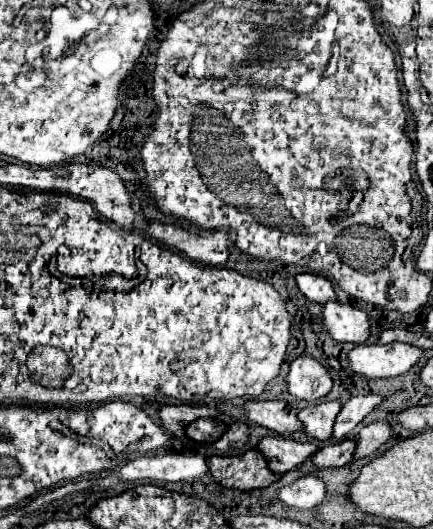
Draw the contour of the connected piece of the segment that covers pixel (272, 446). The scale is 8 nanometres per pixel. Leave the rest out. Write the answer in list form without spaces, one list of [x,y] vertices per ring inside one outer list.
[[[267,436],[259,442],[259,450],[267,458],[271,472],[285,474],[297,468],[299,464],[311,460],[311,456],[319,450],[319,446],[309,442],[307,444],[295,442],[291,438],[281,438],[281,436]]]

